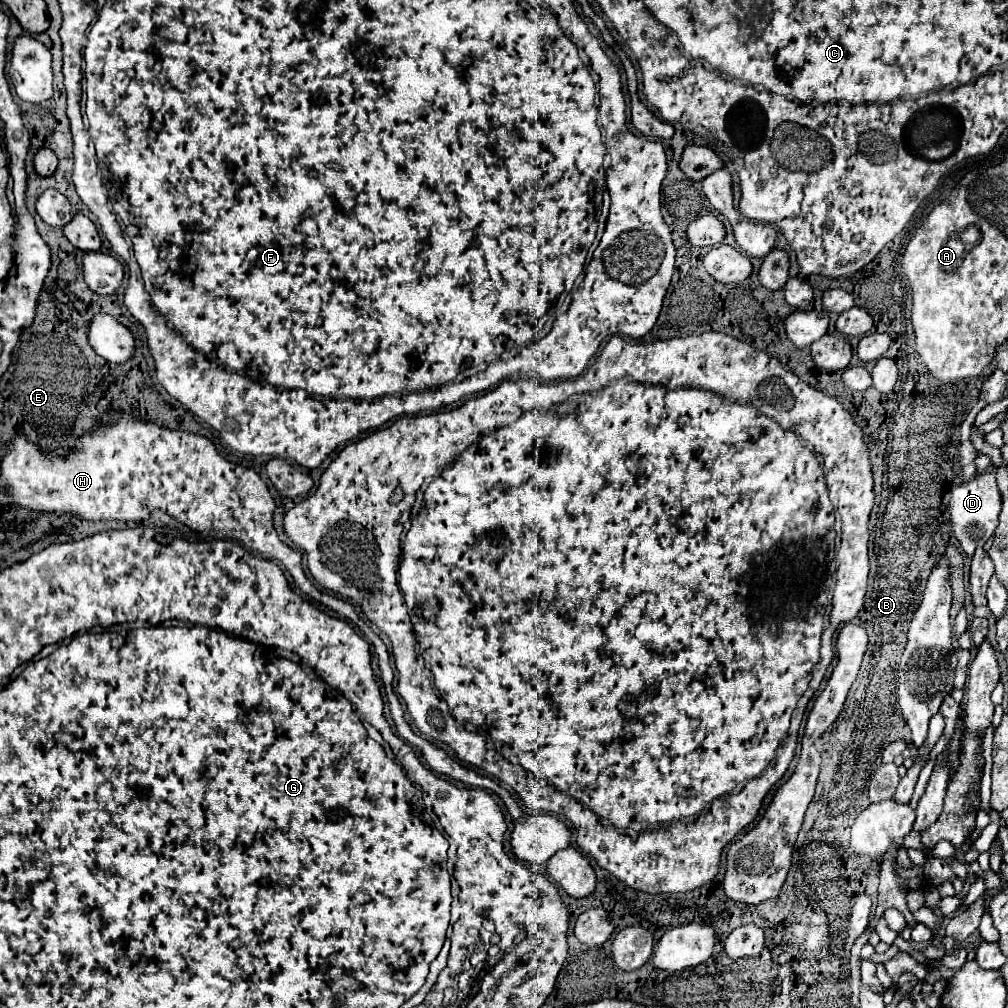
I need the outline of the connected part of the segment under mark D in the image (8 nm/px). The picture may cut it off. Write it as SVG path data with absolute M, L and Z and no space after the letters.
M985 471L981 475L975 475L971 481L953 487L949 501L949 519L953 523L953 535L968 556L971 557L977 547L983 547L987 537L993 535L997 527L997 517L1001 513L1001 503L1003 497L997 487L997 473Z

